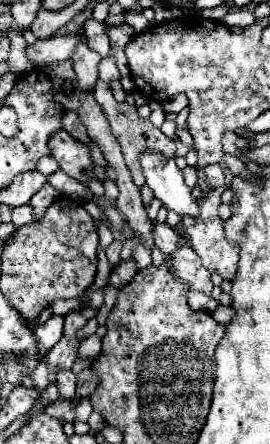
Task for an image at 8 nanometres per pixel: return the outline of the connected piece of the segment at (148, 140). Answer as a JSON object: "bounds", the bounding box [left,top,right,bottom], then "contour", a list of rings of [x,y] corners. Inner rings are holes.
{"bounds":[93,81,175,187],"contour":[[[99,81],[97,85],[95,85],[95,91],[93,91],[93,95],[95,95],[95,101],[101,105],[101,109],[103,109],[103,113],[105,113],[105,117],[107,117],[107,121],[109,121],[109,125],[111,125],[111,133],[117,137],[117,141],[119,141],[119,145],[121,145],[121,151],[123,151],[123,157],[125,157],[125,163],[127,163],[127,167],[129,167],[129,171],[131,171],[131,177],[133,177],[133,183],[137,185],[137,187],[141,187],[143,183],[145,183],[145,177],[141,175],[141,165],[139,165],[139,153],[141,151],[145,151],[145,149],[153,149],[153,151],[159,151],[159,153],[165,153],[165,157],[173,157],[175,155],[175,141],[173,139],[167,139],[163,133],[161,133],[161,129],[157,129],[157,127],[153,127],[149,121],[143,121],[143,119],[139,119],[135,113],[135,105],[131,105],[131,103],[125,103],[125,101],[115,101],[115,97],[113,97],[113,91],[109,89],[109,85],[105,85],[103,81]]]}

